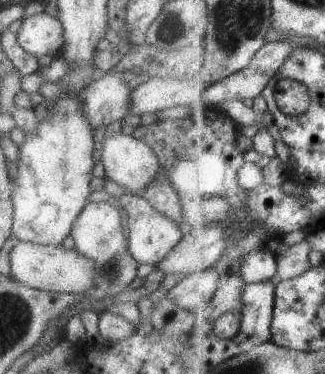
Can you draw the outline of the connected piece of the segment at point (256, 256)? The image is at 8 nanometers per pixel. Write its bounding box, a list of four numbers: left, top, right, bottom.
[241,249,279,284]

